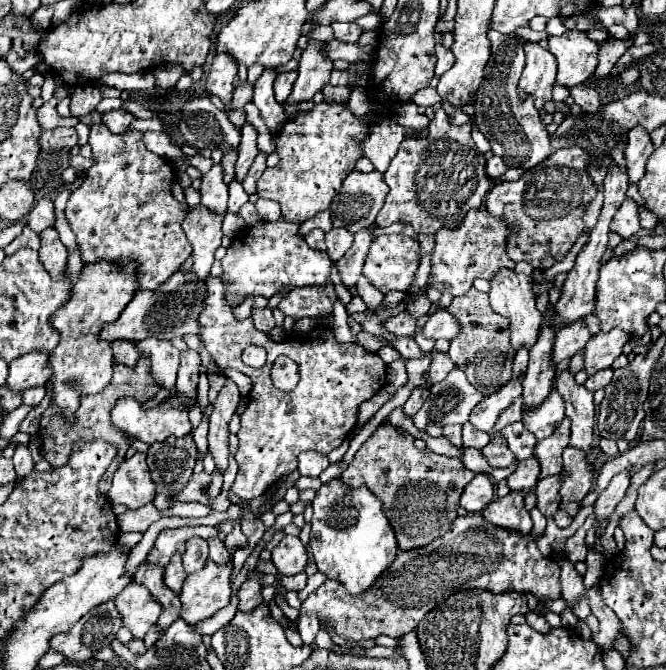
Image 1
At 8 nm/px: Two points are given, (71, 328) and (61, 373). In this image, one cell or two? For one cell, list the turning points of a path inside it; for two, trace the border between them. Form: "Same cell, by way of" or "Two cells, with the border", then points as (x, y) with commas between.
Same cell, by way of (59, 365)

